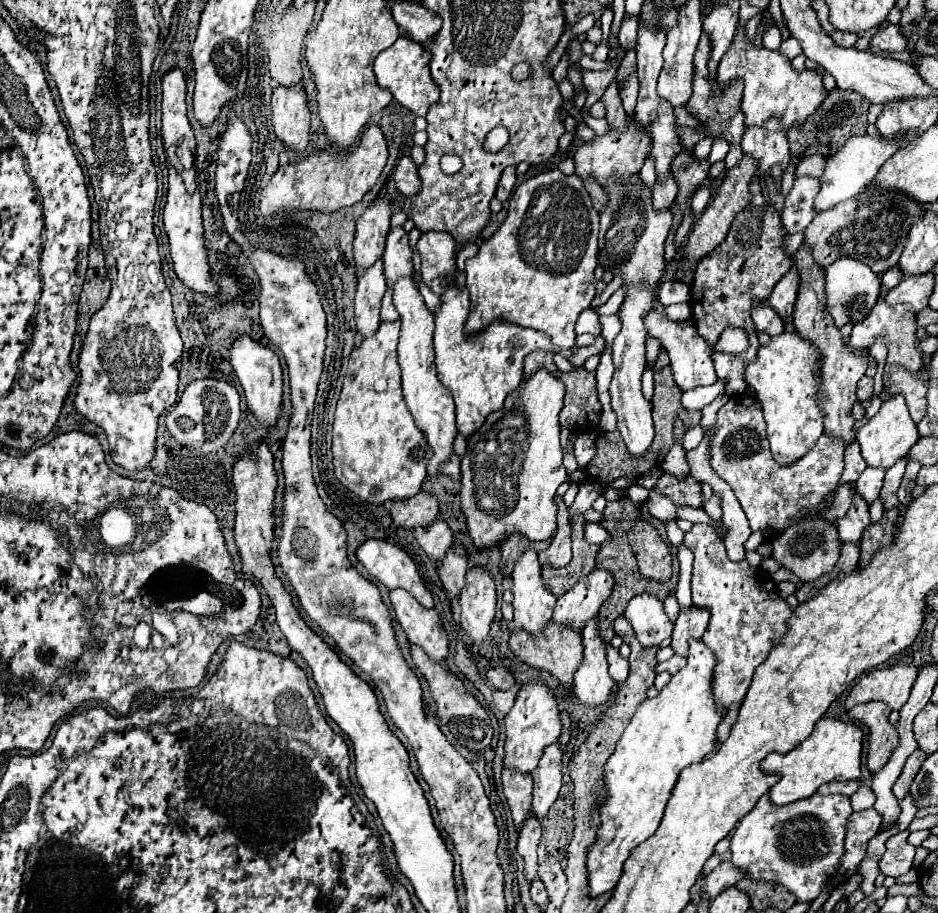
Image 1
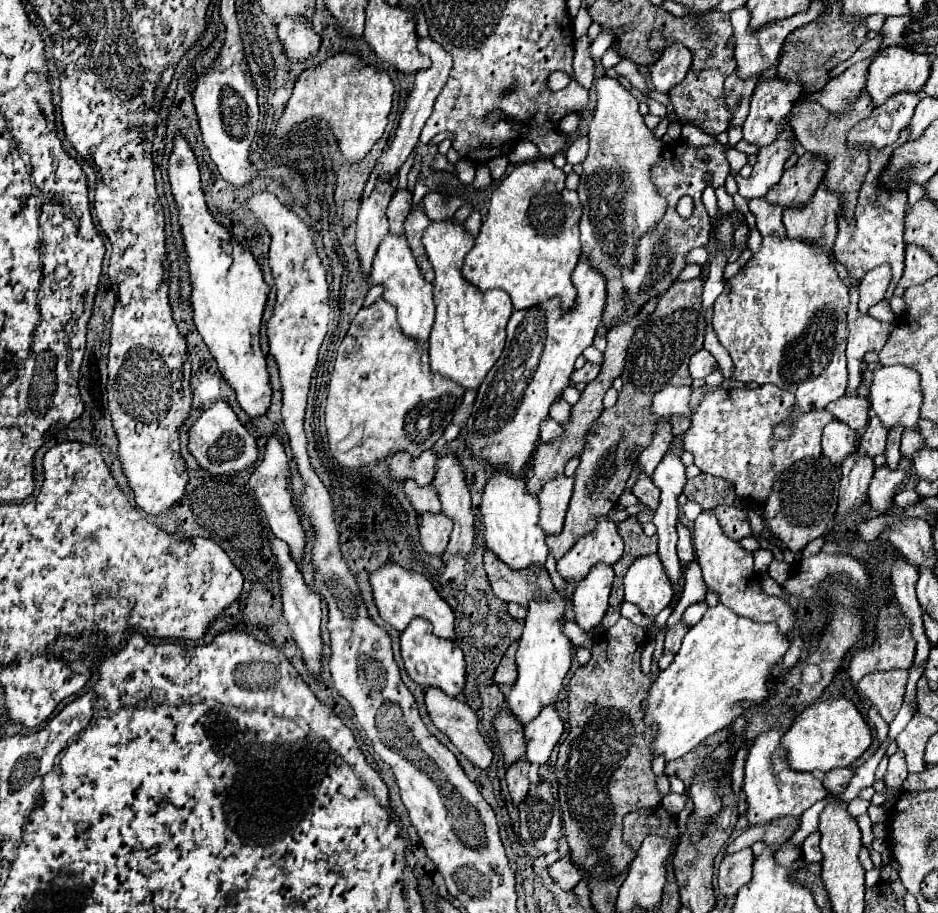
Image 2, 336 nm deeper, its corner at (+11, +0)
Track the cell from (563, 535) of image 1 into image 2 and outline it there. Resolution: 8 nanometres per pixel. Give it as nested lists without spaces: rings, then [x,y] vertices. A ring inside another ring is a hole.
[[[558,476],[544,486],[544,492],[538,494],[538,500],[540,500],[538,526],[546,534],[560,534],[562,532],[566,508],[568,508],[570,496],[572,496],[572,484],[574,484],[572,478]]]

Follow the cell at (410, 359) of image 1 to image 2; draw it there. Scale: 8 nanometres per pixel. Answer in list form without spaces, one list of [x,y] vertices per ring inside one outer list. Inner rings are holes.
[[[386,236],[378,248],[372,266],[372,284],[384,286],[384,300],[392,304],[398,312],[398,326],[402,334],[414,340],[420,348],[428,342],[432,322],[434,322],[434,300],[432,300],[432,284],[428,284],[416,266],[412,250],[404,236]]]

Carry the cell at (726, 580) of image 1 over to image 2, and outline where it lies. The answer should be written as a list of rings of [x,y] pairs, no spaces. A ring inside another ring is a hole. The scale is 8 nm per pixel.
[[[702,512],[694,522],[694,548],[696,560],[702,566],[704,582],[710,590],[718,594],[718,602],[736,612],[738,616],[750,618],[760,624],[778,624],[782,634],[788,634],[794,628],[796,612],[778,596],[768,596],[762,590],[762,578],[752,568],[752,552],[740,548],[738,542],[730,540],[718,526],[718,520],[712,512]]]

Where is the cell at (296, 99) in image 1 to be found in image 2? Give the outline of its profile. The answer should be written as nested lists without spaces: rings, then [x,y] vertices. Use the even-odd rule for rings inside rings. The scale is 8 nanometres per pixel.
[[[282,20],[278,24],[278,40],[282,52],[290,62],[302,62],[318,54],[320,36],[312,30],[312,24],[300,24],[296,20]]]

